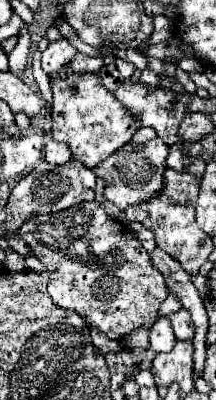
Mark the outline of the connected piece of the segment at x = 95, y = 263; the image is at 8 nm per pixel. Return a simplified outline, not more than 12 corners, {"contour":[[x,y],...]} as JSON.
{"contour":[[98,201],[18,235],[54,305],[108,339],[168,297],[150,255]]}

